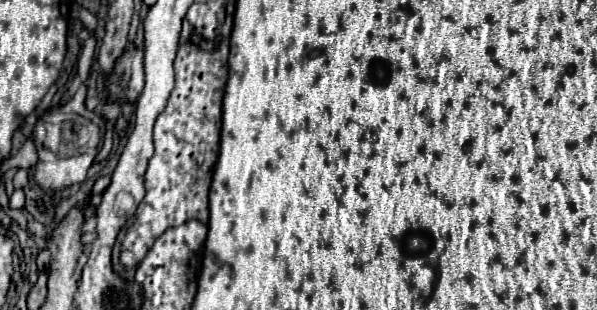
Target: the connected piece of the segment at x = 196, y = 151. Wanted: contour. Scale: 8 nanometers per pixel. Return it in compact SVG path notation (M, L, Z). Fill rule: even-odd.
M192 40L180 44L174 72L176 86L166 110L154 126L156 152L150 158L144 186L146 196L138 206L136 220L122 240L120 264L134 270L148 254L150 246L172 226L198 220L208 224L208 192L218 162L218 142L222 128L222 98L228 82L228 44L220 42L214 50L200 50Z

